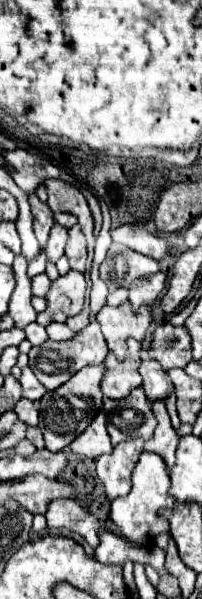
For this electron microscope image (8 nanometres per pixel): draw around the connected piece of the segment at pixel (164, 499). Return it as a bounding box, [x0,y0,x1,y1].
[110,454,176,546]

